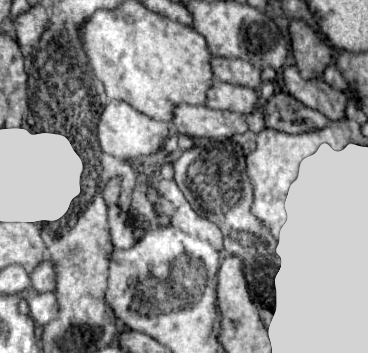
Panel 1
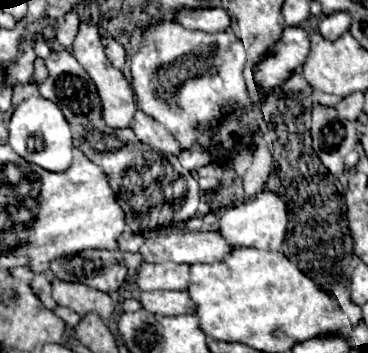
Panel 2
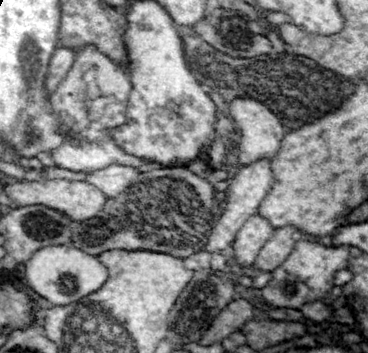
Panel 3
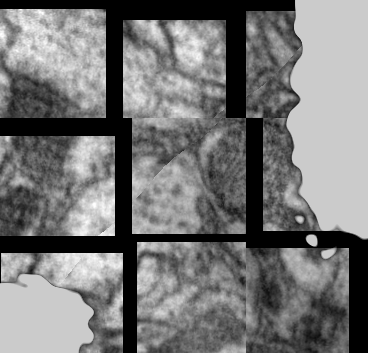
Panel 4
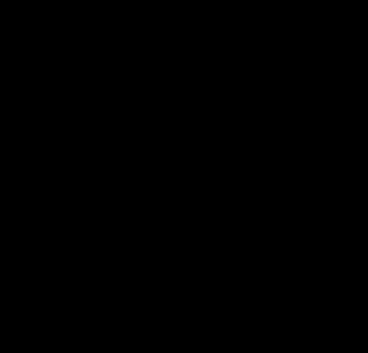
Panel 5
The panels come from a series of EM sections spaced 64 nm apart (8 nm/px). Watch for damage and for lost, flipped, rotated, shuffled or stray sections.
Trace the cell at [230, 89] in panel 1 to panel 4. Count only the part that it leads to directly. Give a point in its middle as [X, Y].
[181, 117]

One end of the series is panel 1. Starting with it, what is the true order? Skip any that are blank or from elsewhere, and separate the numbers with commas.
1, 2, 3, 4

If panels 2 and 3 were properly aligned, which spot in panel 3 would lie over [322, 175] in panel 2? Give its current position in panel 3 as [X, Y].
[269, 61]

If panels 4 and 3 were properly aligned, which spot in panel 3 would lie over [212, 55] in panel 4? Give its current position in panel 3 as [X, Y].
[302, 283]

